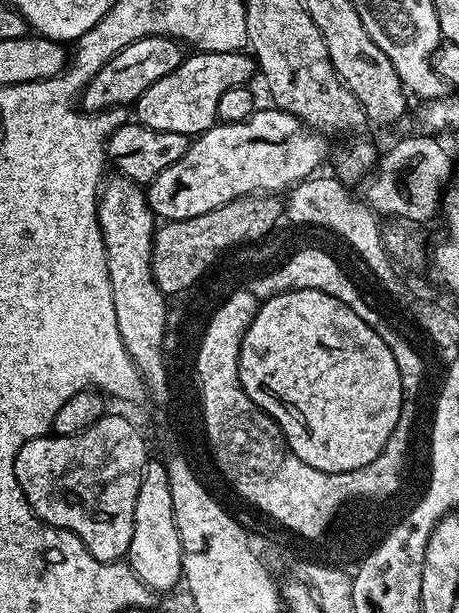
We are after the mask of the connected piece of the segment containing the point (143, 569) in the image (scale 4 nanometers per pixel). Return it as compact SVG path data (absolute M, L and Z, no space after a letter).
M148 461L139 472L141 485L138 497L132 505L132 533L128 543L126 562L147 587L153 592L168 591L177 582L181 582L184 566L182 565L182 541L178 537L178 525L174 521L174 500L170 498L170 477L163 462Z

